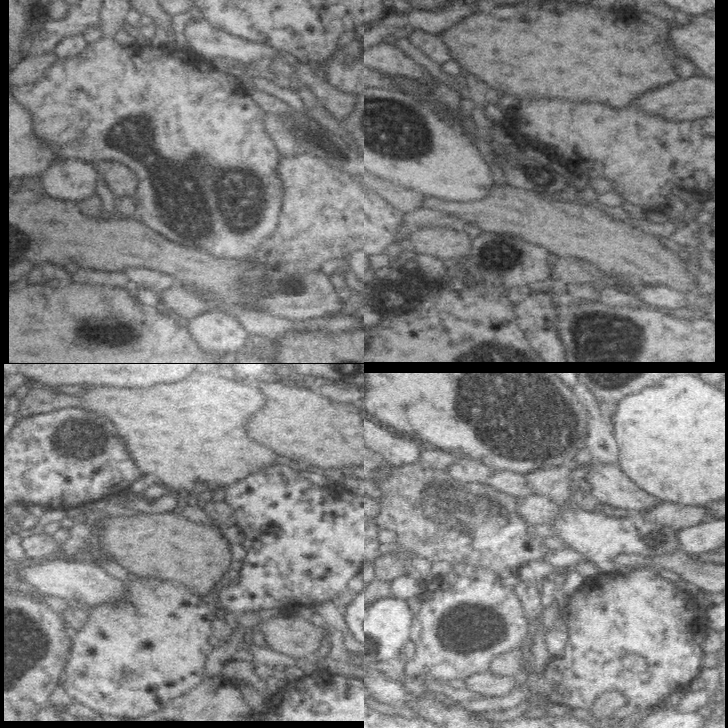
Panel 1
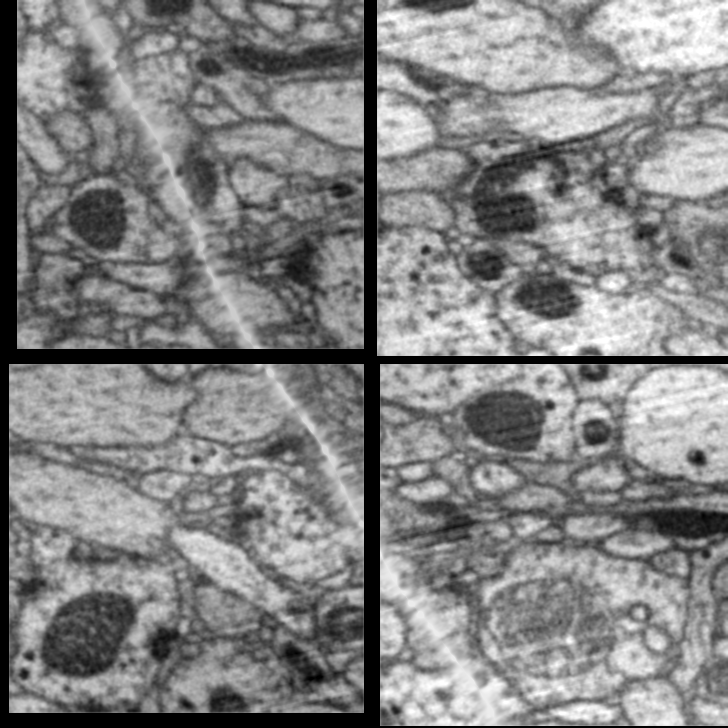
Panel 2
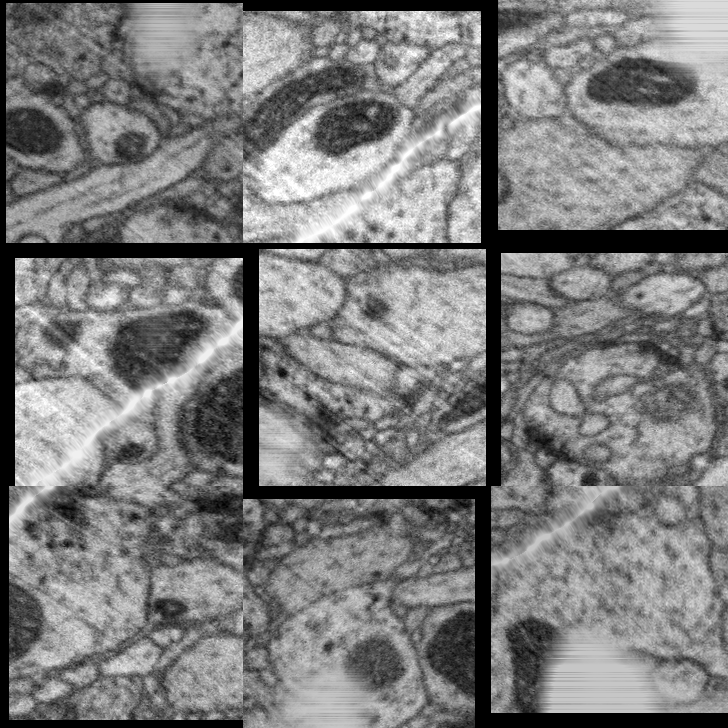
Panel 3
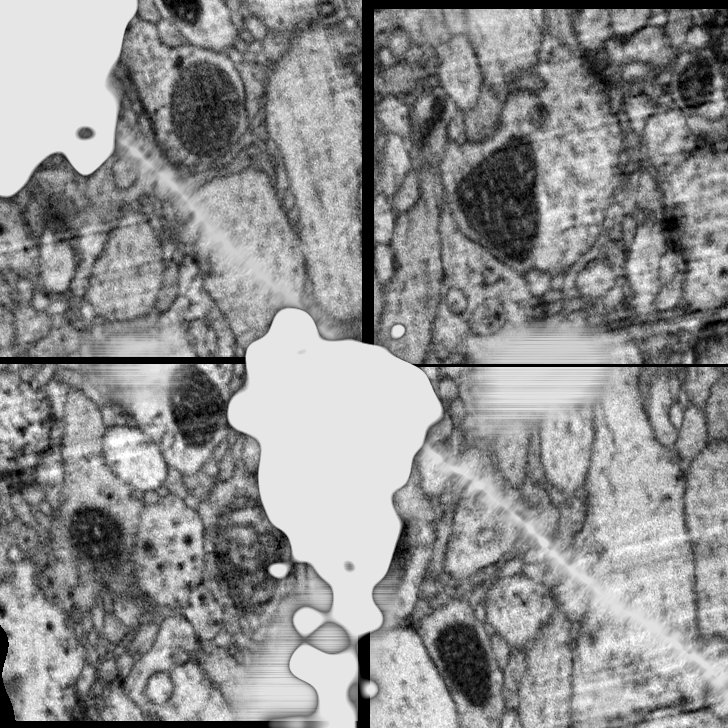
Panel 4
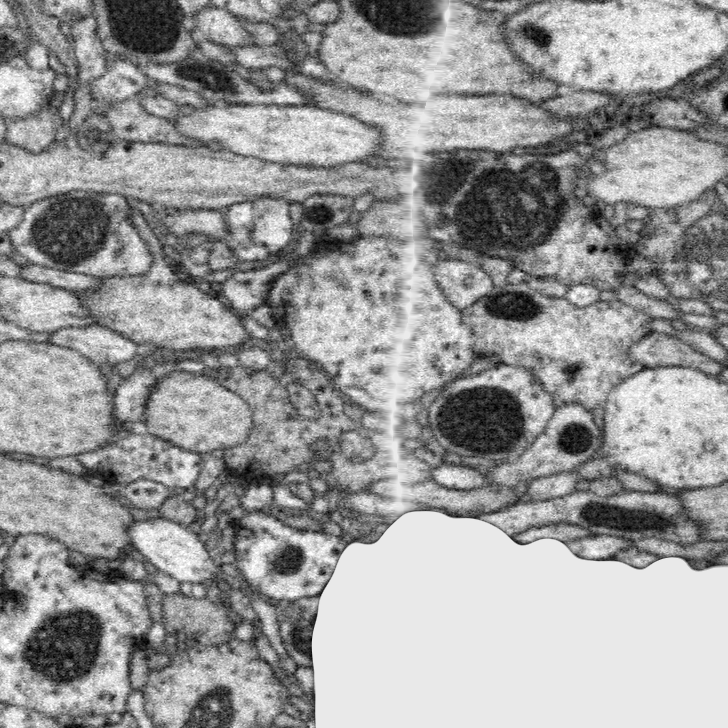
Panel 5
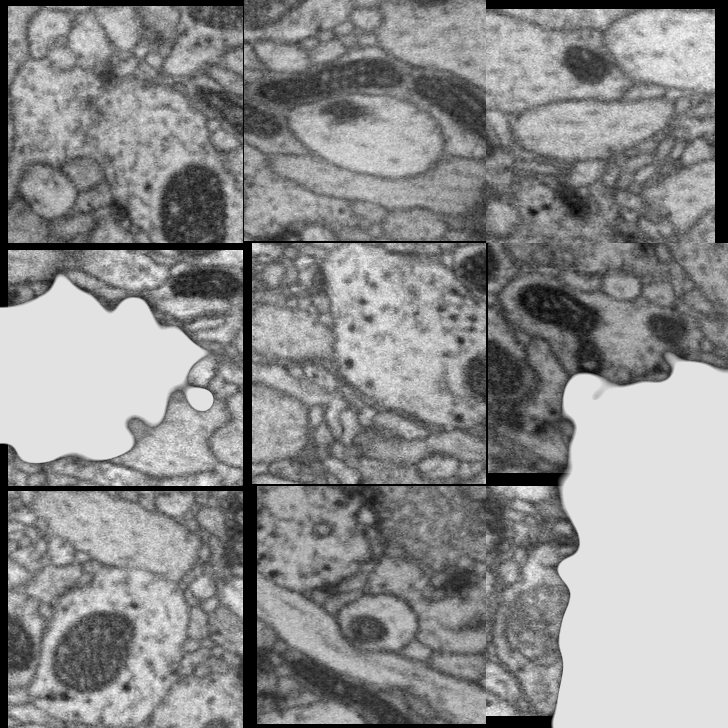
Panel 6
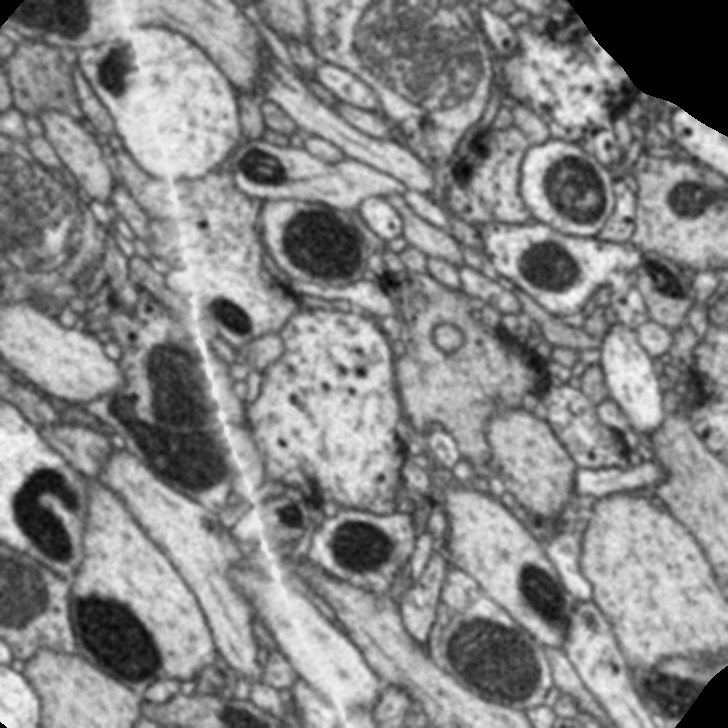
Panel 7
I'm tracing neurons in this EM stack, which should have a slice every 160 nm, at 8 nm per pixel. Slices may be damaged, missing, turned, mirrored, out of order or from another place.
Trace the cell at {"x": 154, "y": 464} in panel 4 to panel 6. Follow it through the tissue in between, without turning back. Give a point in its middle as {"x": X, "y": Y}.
{"x": 378, "y": 622}

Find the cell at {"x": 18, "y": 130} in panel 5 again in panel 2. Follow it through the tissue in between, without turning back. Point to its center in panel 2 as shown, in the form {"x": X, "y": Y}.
{"x": 76, "y": 135}

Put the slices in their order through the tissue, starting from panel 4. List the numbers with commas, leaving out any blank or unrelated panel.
4, 1, 3, 6, 2, 5, 7

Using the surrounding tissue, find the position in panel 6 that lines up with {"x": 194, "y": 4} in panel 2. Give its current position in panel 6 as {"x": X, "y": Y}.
{"x": 183, "y": 43}

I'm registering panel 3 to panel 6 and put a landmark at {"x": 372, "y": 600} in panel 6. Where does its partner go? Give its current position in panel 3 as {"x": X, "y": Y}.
{"x": 137, "y": 114}

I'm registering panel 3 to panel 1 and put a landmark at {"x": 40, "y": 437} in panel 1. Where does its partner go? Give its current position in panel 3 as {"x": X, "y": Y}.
{"x": 699, "y": 204}

